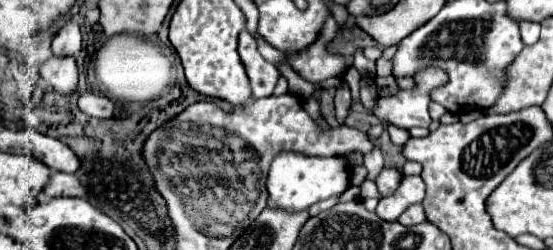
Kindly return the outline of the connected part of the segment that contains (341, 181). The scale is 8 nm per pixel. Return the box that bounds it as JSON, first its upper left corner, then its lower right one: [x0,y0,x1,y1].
[267,151,351,213]

